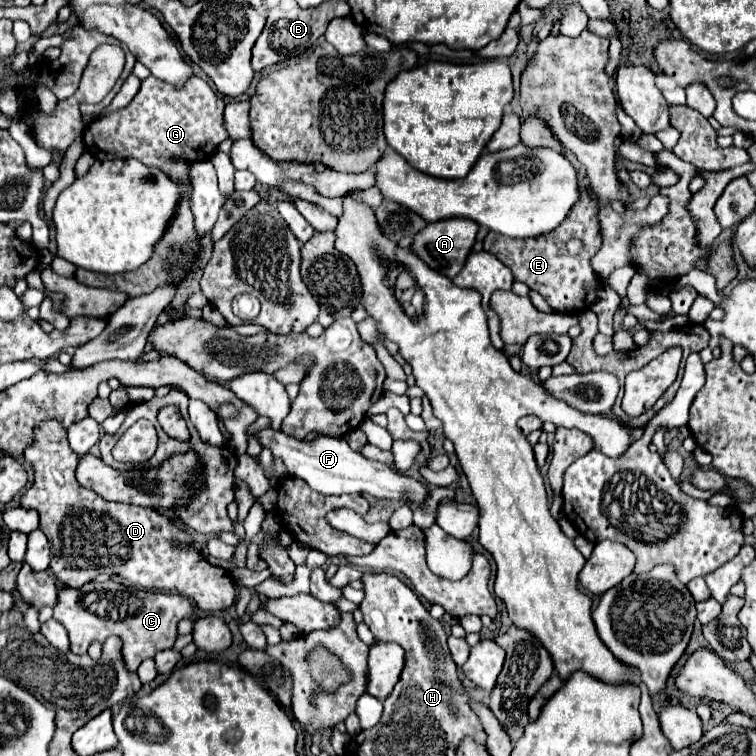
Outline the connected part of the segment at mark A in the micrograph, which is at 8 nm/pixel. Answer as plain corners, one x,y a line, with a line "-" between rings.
462,217
428,223
420,233
416,233
414,243
412,243
412,251
422,261
426,261
432,269
454,279
460,273
460,267
466,263
466,257
468,257
468,253
470,253
474,241
476,241
476,231
478,231
476,221
468,221
468,219
462,219

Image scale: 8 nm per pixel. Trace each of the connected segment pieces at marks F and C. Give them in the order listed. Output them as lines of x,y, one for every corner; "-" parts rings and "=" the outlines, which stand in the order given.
272,427
260,431
258,439
262,447
270,447
272,455
284,461
290,475
304,479
314,491
322,495
342,495
342,493
368,495
370,493
372,497
378,497
378,499
388,499
388,501
408,503
408,505
426,501
428,489
424,483
390,469
386,463
378,463
378,461
370,461
362,457
360,453
352,451
344,439
320,437
312,441
300,441
282,431
274,431
=
116,581
86,583
78,589
66,587
58,591
58,605
54,607
54,619
68,631
72,653
84,655
92,641
102,643
106,637
116,635
124,641
124,663
130,671
136,671
144,659
154,657
158,651
170,649
178,637
176,625
184,617
196,619
186,597
172,593
150,593
120,585

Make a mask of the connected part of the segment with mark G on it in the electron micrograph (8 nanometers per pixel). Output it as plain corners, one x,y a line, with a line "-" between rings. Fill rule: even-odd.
146,77
140,85
140,91
136,97
126,105
126,109
118,109
112,113
106,113
92,121
90,127
84,129
84,145
86,149
96,157
102,155
104,159
140,159
144,165
156,165
164,169
174,179
186,179
188,177
188,159
206,159
210,157
218,143
228,137
226,129
222,127
222,113
224,113
224,101
210,89
206,81
200,77
190,77
182,89
176,89
174,85
168,85
166,81
160,81
156,77
-
172,155
176,155
180,161
174,161

